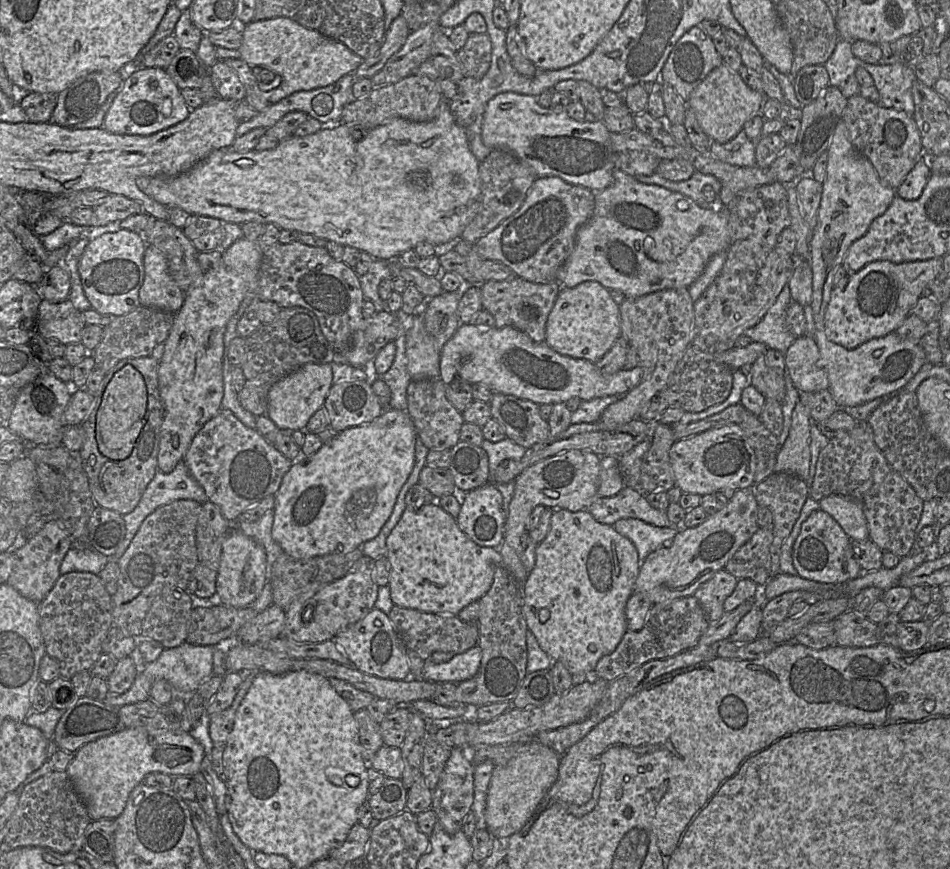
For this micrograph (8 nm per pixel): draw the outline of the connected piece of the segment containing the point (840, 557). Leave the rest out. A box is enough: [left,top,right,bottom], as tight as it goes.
[793,511,863,584]

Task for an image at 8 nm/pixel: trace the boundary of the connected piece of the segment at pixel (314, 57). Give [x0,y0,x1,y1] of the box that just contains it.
[238,17,363,104]

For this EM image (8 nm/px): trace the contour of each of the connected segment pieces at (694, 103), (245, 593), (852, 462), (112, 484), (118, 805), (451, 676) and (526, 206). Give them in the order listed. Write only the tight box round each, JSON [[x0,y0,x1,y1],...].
[[687,63,766,144],[216,524,266,608],[809,421,924,558],[79,356,164,515],[65,726,205,821],[422,645,482,683],[475,177,595,282]]

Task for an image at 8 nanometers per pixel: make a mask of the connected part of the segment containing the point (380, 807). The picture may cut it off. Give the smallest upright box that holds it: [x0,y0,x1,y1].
[366,777,408,822]

